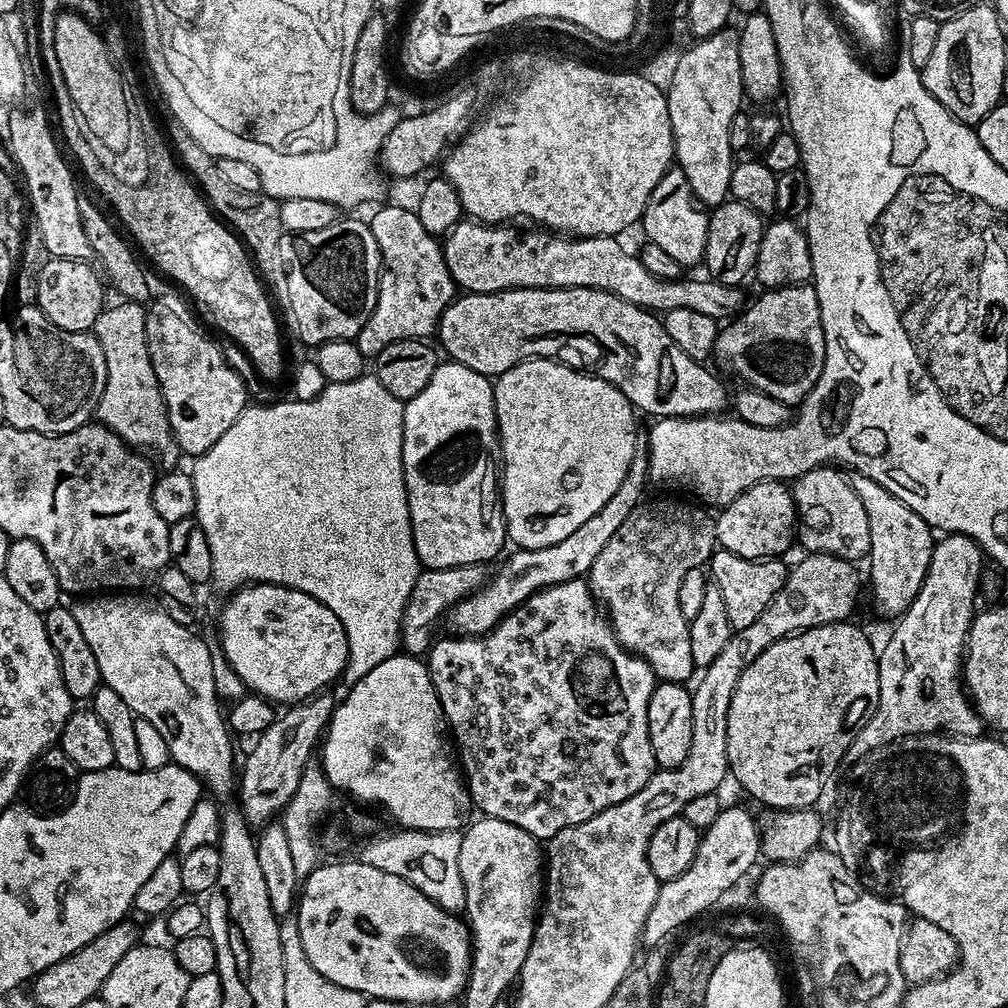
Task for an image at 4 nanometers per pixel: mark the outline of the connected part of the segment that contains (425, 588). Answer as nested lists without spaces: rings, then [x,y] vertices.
[[[467,564],[457,568],[424,568],[414,582],[414,590],[410,590],[408,605],[404,617],[400,620],[400,643],[403,651],[409,656],[423,657],[434,643],[432,631],[436,623],[452,609],[459,600],[473,596],[483,588],[489,579],[489,569],[482,564]]]

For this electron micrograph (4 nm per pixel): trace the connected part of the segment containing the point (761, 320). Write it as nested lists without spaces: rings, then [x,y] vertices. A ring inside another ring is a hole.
[[[808,282],[769,288],[761,293],[738,318],[717,331],[714,356],[729,364],[744,379],[741,381],[745,385],[778,398],[783,404],[796,406],[816,385],[824,365],[824,331],[818,294]]]

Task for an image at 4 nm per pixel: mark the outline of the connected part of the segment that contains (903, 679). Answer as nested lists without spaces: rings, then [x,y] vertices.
[[[947,533],[940,539],[933,545],[930,566],[927,568],[923,586],[904,615],[897,619],[896,629],[889,634],[884,649],[879,649],[878,706],[872,717],[857,730],[854,742],[848,747],[846,756],[849,761],[858,761],[870,754],[870,750],[878,750],[903,738],[939,732],[964,737],[983,735],[983,720],[971,704],[961,676],[964,648],[976,613],[976,594],[979,595],[984,572],[984,555],[980,544],[966,535]]]

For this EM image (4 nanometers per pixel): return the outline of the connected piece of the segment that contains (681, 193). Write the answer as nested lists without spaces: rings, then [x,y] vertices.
[[[673,166],[666,174],[662,174],[658,184],[654,186],[644,207],[642,225],[644,224],[644,232],[648,235],[647,243],[666,250],[666,254],[670,254],[674,262],[681,266],[699,265],[706,250],[708,217],[709,213],[698,203],[682,170],[678,166]]]

